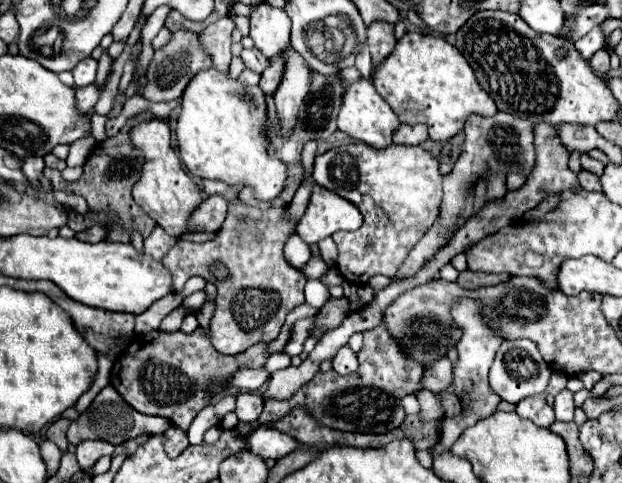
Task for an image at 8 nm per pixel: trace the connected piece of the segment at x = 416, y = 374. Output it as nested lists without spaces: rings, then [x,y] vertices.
[[[380,323],[374,329],[364,331],[364,345],[358,353],[360,367],[352,375],[340,375],[332,371],[318,371],[312,381],[302,385],[298,393],[290,399],[266,399],[264,411],[260,415],[260,423],[270,423],[284,417],[294,405],[308,405],[310,413],[318,417],[320,423],[340,429],[340,431],[354,431],[354,433],[386,433],[396,429],[404,421],[404,409],[400,399],[408,393],[422,389],[422,365],[418,361],[408,361],[408,353],[392,341],[392,333],[384,329]]]

